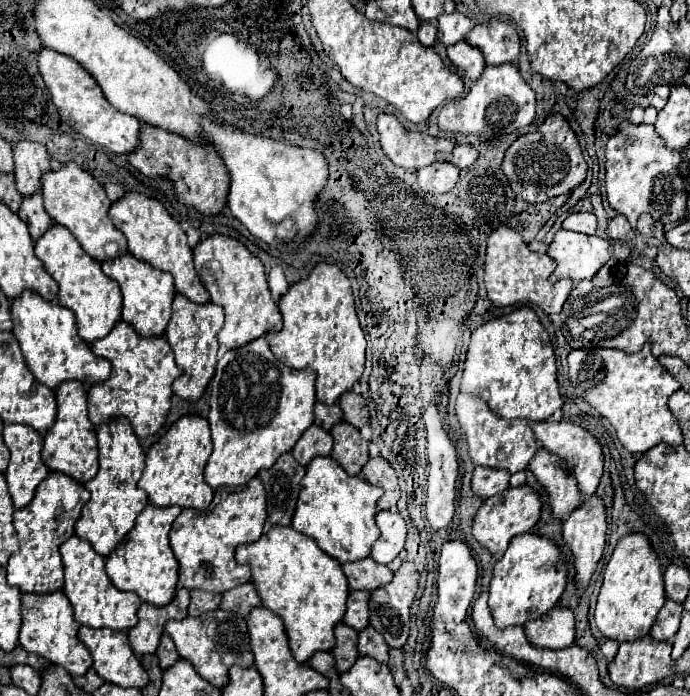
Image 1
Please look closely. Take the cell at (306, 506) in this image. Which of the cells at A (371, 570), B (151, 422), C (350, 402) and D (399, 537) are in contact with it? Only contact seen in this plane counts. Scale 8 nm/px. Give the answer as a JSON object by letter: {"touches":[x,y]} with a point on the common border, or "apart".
{"A":{"touches":[356,560]},"B":"apart","C":"apart","D":{"touches":[379,530]}}

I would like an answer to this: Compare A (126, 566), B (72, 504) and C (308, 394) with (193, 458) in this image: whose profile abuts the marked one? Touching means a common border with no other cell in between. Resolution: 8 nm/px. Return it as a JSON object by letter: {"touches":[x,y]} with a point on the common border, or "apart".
{"A":{"touches":[164,507]},"B":"apart","C":{"touches":[209,456]}}

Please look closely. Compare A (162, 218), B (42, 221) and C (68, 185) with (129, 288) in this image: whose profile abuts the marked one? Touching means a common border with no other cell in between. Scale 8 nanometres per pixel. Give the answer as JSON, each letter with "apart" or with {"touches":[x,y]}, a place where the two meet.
{"A":{"touches":[155,268]},"B":"apart","C":{"touches":[115,257]}}

